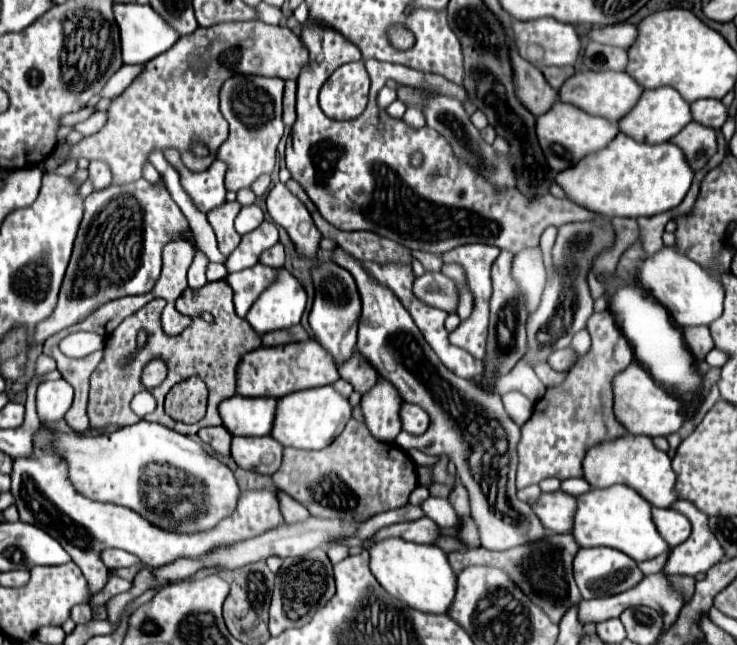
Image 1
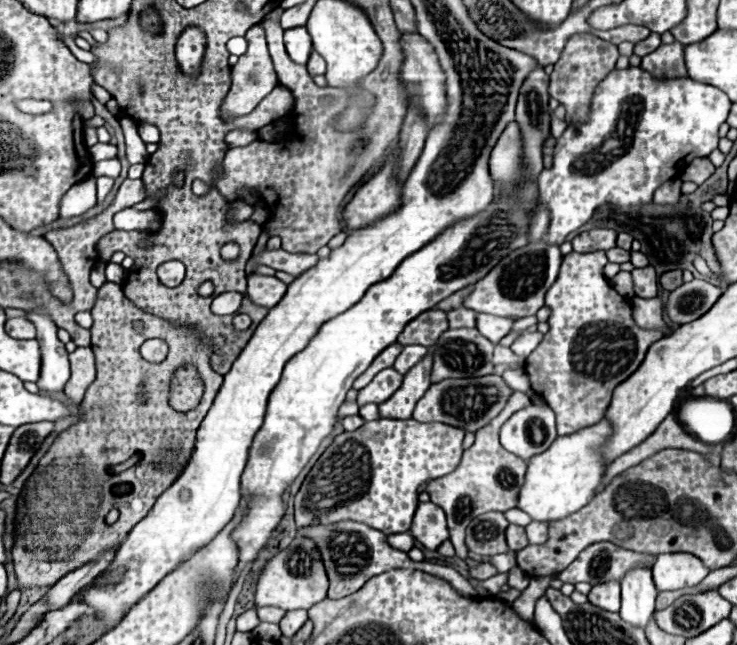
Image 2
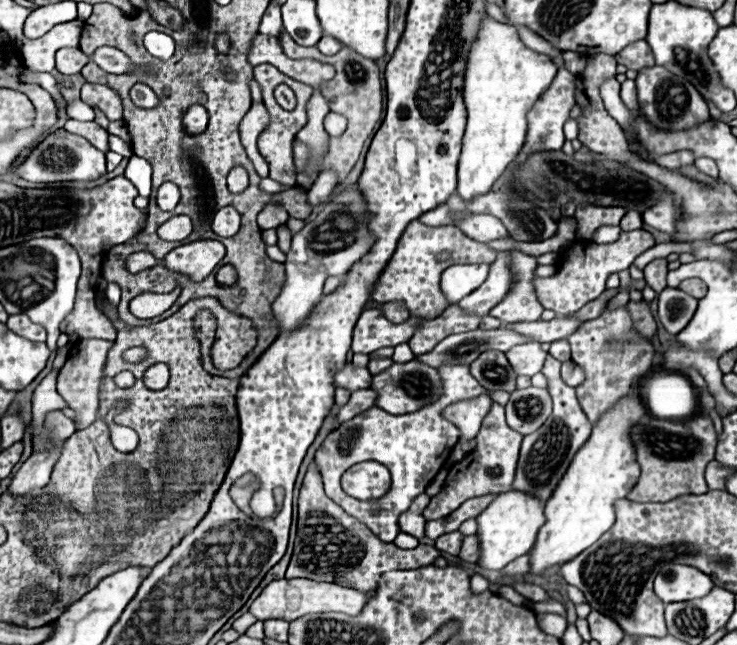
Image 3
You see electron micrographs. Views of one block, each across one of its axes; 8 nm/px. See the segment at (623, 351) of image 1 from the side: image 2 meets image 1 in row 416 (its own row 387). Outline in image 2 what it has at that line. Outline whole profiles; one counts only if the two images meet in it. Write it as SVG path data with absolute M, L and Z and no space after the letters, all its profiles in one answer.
M602 250L594 254L570 252L564 256L560 274L546 292L546 306L550 306L550 318L548 318L550 330L548 334L544 334L540 346L526 360L526 374L530 378L530 386L554 410L556 428L560 436L574 434L586 426L600 422L612 400L614 388L620 382L624 382L632 372L636 372L650 344L662 338L662 332L642 330L634 324L630 312L630 300L620 296L604 278L602 274L604 264L606 264L606 254Z

